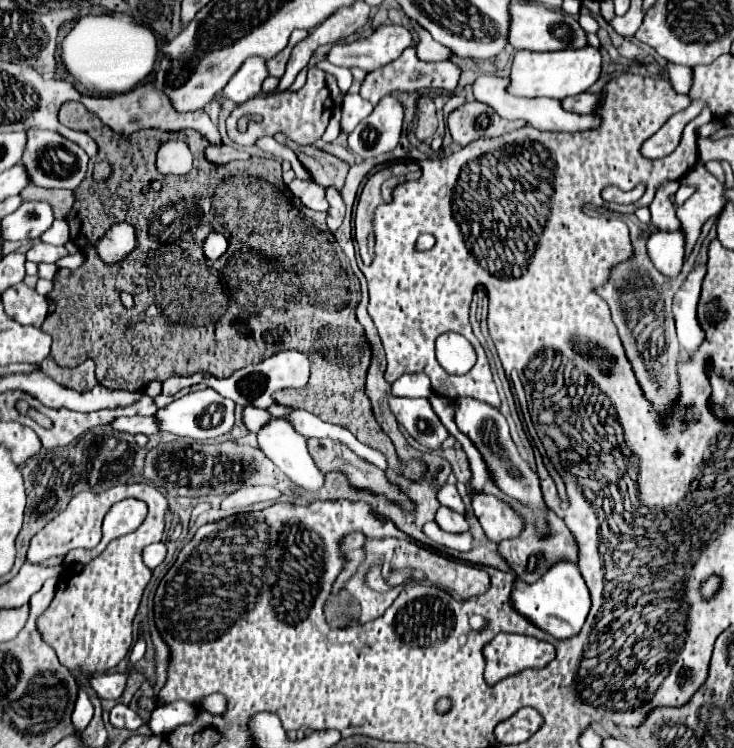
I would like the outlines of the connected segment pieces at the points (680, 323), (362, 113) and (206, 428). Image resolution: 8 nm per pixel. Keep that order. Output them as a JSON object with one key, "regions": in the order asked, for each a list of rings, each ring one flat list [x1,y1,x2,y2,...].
{"regions":[[[706,264,695,265,685,283,673,297,673,317,677,325,677,337,687,355,691,355,703,343,705,335,697,321,697,301,701,293,701,281,707,271]],[[347,93,343,107,341,107,341,129,343,133,351,133,355,125,361,123,361,119,369,117,373,111,373,105,365,101,360,94]],[[205,389,205,391,189,393,173,403,169,403,167,407,163,407,155,413,155,419,157,419,159,431,173,433,179,437,191,437,197,441,205,441,205,439,217,439,217,437,231,431,233,419,235,419,233,409,235,409,235,403,231,399,221,397,213,389]]]}

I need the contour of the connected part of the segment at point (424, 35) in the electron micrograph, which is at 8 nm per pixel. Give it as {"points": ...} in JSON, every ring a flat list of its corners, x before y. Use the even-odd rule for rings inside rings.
{"points":[[417,31,419,33,419,43,417,43,417,57,421,57,423,61,451,61,453,59,453,51,439,45,437,41,433,41,433,37,427,31]]}

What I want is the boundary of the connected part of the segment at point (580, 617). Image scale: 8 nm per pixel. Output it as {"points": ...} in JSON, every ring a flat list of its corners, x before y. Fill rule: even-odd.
{"points":[[559,561,533,585,515,587,511,591,511,607,519,615,527,617,541,631,545,631,557,639,567,639,567,637,573,637,575,633,579,633,579,629,583,627,585,617,591,607,591,597,589,597,589,589,587,589,577,565,571,561]]}

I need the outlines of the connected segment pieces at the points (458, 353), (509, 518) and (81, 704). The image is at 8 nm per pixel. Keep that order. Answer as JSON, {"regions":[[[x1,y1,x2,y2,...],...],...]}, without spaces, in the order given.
{"regions":[[[443,333,437,339,437,361,445,371,469,371,475,363,475,349,457,333]],[[479,495,473,501,475,517,479,519,485,535,495,543,501,539,517,537,523,529,523,519,517,517,517,513,499,501,493,495]],[[81,687,79,695,77,695,75,711,73,711,73,725,77,727,77,731,83,731,89,725,91,717,93,717,93,705,91,705,91,699,89,699,87,691]]]}

